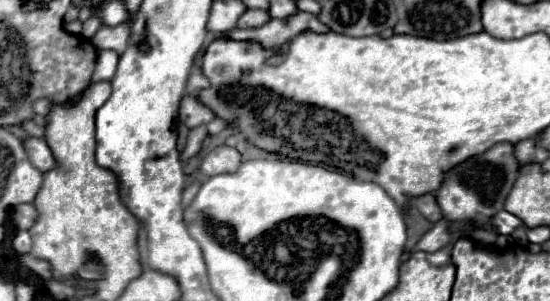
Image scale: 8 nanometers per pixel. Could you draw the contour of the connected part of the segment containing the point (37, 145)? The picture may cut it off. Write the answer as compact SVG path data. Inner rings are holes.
M30 138L24 142L26 152L30 154L30 162L40 170L40 172L50 172L56 168L56 158L42 138Z

